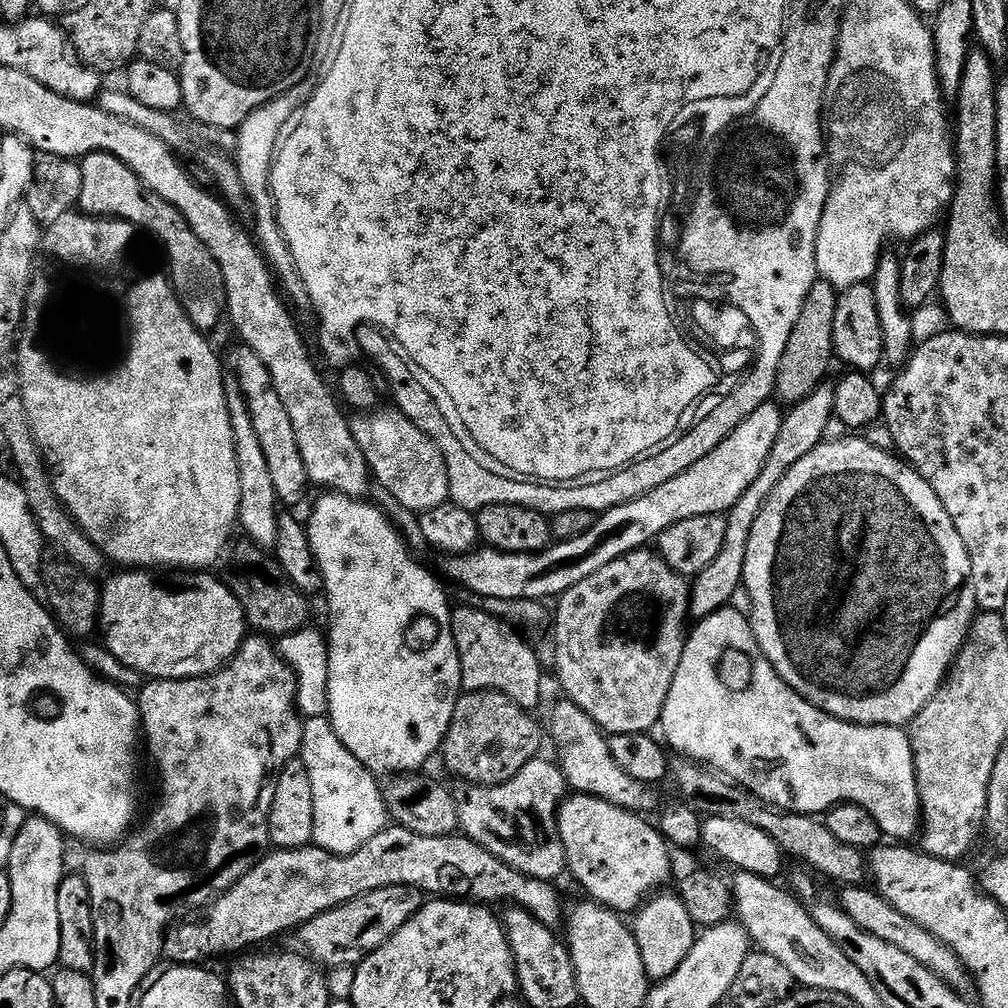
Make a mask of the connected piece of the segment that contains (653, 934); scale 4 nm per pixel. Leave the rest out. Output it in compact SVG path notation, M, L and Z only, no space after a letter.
M666 894L653 895L640 908L638 915L635 917L637 919L636 924L634 920L638 950L642 954L642 962L648 979L652 982L665 980L678 970L678 966L681 966L683 959L694 948L698 935L698 925L694 918L690 916L683 898L679 894L664 895Z

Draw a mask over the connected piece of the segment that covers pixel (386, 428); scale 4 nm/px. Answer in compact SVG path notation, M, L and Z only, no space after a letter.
M401 409L390 412L380 412L381 410L362 414L362 416L351 421L350 427L354 440L363 454L363 458L368 465L369 473L373 481L378 482L379 486L390 494L404 509L419 514L424 511L432 510L440 505L444 505L451 499L449 482L451 475L446 472L445 465L432 463L430 459L422 459L420 452L424 452L424 444L437 444L425 429L416 425L409 415Z

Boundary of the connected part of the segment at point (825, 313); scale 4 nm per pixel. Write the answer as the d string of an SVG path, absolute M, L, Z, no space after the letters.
M818 282L809 292L803 304L800 320L786 346L786 354L780 363L780 371L775 384L784 384L784 392L788 392L788 402L799 402L815 388L825 383L828 372L828 351L831 349L831 334L837 321L837 293L828 285Z

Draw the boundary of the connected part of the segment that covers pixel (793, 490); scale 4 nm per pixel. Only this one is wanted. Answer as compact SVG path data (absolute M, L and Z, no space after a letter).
M836 438L831 441L833 444L817 444L777 482L774 491L762 504L750 532L742 588L744 592L748 591L748 600L752 603L750 623L762 654L772 663L776 673L804 700L809 700L827 716L848 724L908 726L936 699L958 657L965 651L972 622L978 615L976 595L970 587L970 558L966 554L966 546L962 546L962 534L958 534L950 514L946 514L930 482L923 480L916 469L899 455L891 451L883 452L864 440L850 439Z

